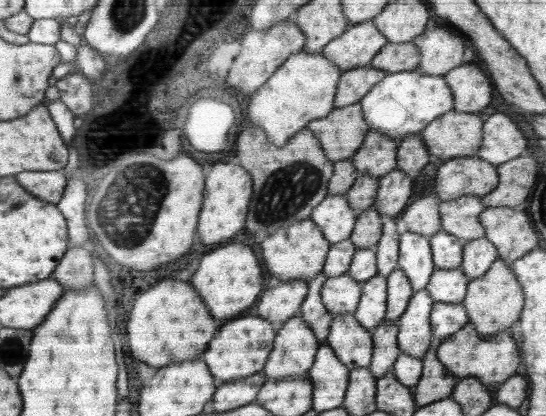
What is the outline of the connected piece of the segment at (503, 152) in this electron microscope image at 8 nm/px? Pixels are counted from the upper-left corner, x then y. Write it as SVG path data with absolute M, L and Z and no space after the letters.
M495 113L486 117L483 143L477 156L479 159L498 167L519 158L525 147L527 139L505 113Z

